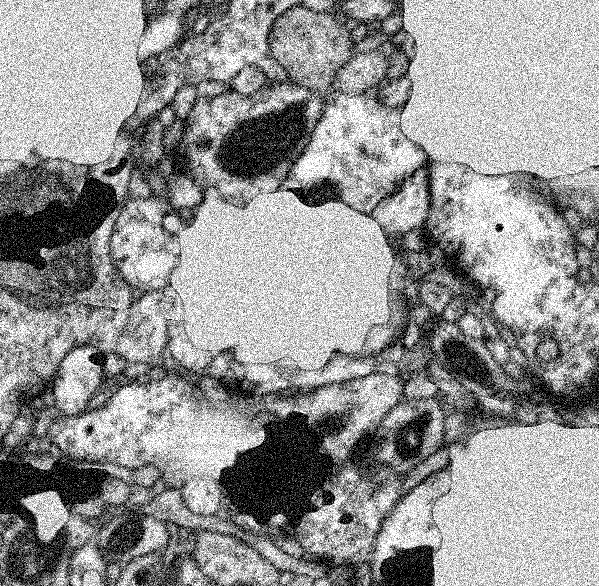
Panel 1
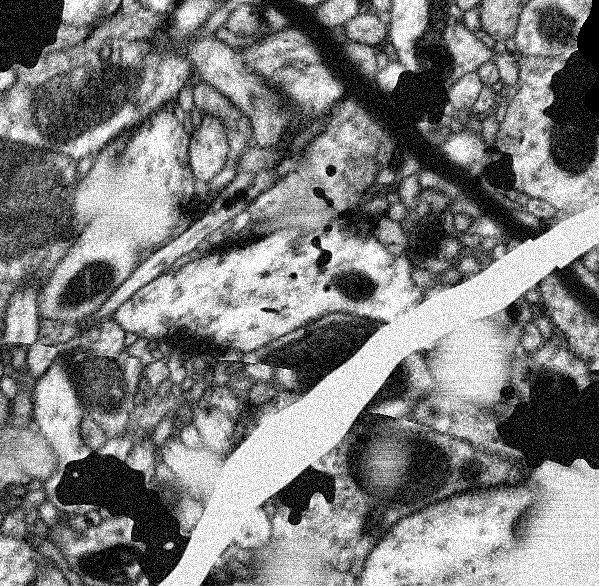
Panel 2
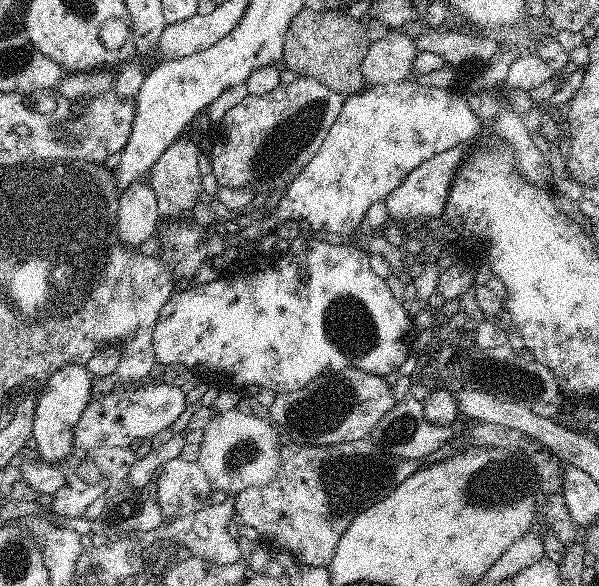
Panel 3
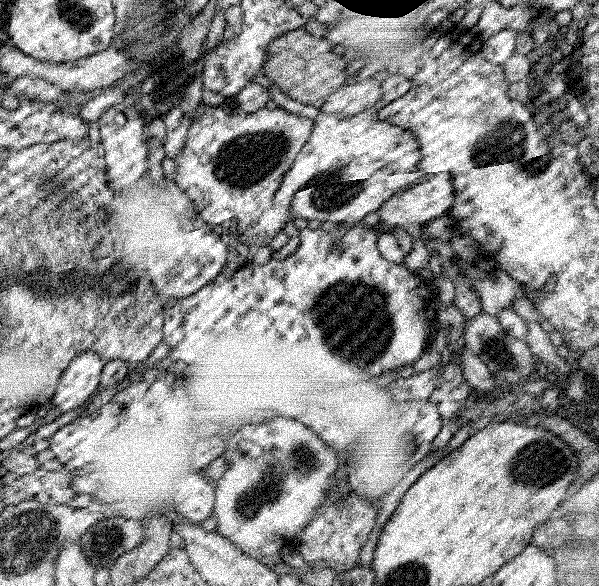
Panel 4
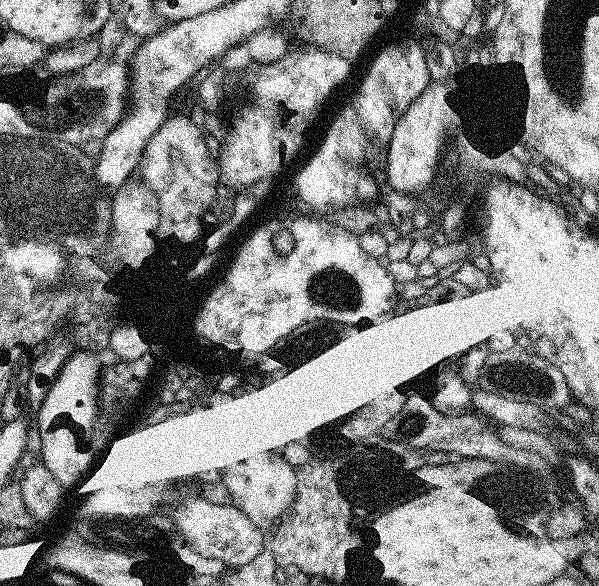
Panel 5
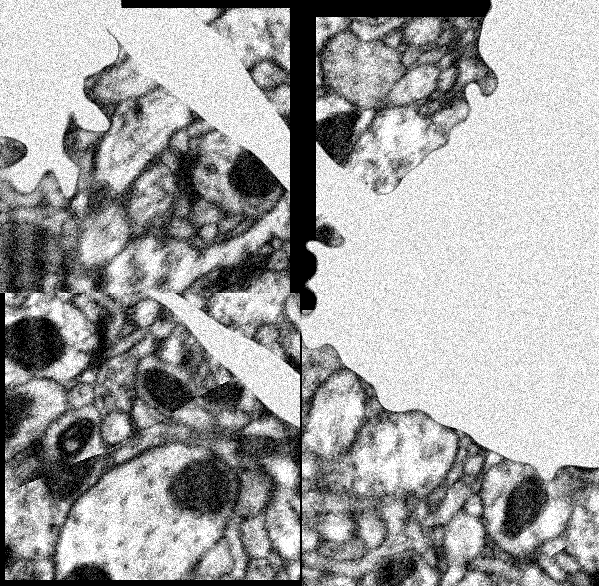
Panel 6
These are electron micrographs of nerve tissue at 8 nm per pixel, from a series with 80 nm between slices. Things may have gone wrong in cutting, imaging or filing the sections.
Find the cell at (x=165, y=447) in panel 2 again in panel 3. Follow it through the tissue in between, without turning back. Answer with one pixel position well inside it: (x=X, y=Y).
(x=182, y=488)

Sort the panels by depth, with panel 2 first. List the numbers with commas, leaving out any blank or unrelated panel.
2, 5, 3, 6, 1, 4

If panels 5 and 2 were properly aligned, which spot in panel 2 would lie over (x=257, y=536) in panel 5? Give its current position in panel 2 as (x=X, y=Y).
(x=259, y=522)

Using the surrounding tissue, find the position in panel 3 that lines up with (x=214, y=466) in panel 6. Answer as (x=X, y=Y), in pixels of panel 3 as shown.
(x=521, y=457)

